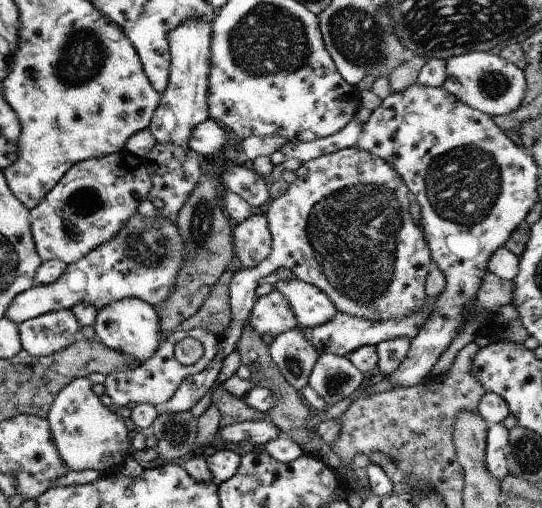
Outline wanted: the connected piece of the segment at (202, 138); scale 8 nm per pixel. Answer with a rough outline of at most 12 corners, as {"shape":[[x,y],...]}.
{"shape":[[209,118],[193,129],[189,147],[201,155],[224,151],[225,130]]}

